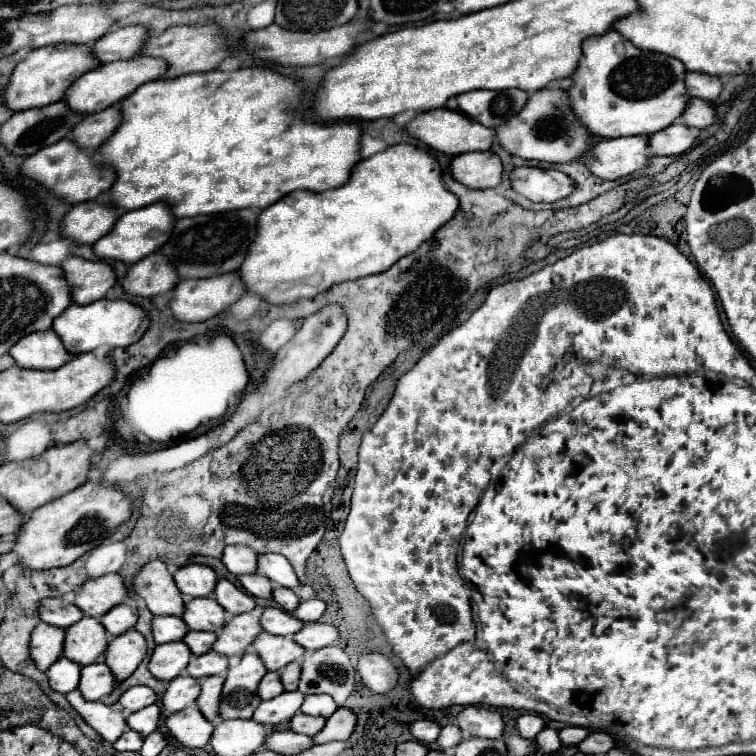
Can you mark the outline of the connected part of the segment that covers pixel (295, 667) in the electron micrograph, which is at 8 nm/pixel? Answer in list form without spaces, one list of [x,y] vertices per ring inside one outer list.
[[[296,661],[290,663],[290,665],[286,665],[286,669],[282,669],[280,677],[282,677],[282,683],[284,683],[284,689],[286,689],[286,691],[296,691],[296,689],[298,689],[300,671],[302,671],[302,667],[300,667],[300,663],[296,663]]]

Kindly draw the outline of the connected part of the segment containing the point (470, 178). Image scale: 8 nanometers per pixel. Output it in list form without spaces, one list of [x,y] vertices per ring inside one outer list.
[[[492,151],[466,153],[452,159],[452,175],[456,181],[474,189],[492,189],[502,183],[504,165]]]

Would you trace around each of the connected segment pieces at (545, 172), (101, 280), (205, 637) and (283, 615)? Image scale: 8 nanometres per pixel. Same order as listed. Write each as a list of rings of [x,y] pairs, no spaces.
[[[516,167],[510,175],[512,187],[530,201],[554,203],[558,199],[570,197],[576,191],[574,181],[556,169],[538,167]]]
[[[70,257],[64,261],[62,269],[72,287],[72,301],[78,305],[104,299],[106,293],[116,285],[114,269],[102,259],[88,261],[82,257]]]
[[[188,631],[184,637],[184,643],[190,647],[190,651],[194,655],[204,655],[212,649],[216,641],[214,633],[206,633],[206,631]]]
[[[266,607],[266,613],[262,615],[262,627],[266,633],[272,635],[294,635],[304,627],[304,623],[284,609]]]

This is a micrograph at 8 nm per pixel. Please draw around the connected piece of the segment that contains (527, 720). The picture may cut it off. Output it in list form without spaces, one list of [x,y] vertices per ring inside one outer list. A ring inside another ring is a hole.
[[[522,715],[516,721],[516,727],[518,727],[518,731],[520,731],[522,737],[534,739],[544,729],[544,719],[540,715]]]

